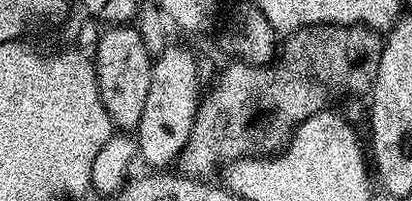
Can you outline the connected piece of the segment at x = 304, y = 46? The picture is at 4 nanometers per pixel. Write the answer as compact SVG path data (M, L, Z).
M304 26L301 30L289 33L287 35L288 43L283 43L278 57L264 66L256 66L254 63L246 63L237 60L230 61L228 67L220 74L220 79L212 86L212 91L205 93L200 102L200 107L196 109L196 119L194 128L190 132L190 140L186 140L186 148L182 148L178 159L179 173L189 178L199 178L201 180L211 179L216 166L219 168L227 167L229 162L237 162L239 158L251 158L253 156L271 156L279 154L285 146L292 140L292 135L301 122L305 122L310 116L314 116L318 111L325 109L329 105L328 97L331 94L360 94L371 91L372 81L376 78L378 72L378 60L382 56L384 47L384 38L381 31L371 30L369 26Z

